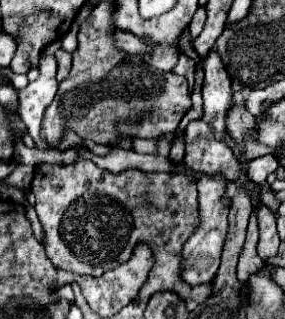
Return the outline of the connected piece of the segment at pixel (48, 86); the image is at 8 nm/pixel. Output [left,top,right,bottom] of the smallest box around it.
[17,55,57,149]

